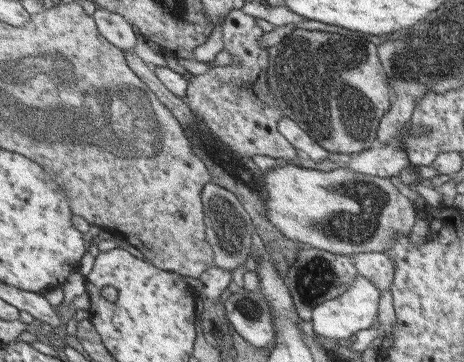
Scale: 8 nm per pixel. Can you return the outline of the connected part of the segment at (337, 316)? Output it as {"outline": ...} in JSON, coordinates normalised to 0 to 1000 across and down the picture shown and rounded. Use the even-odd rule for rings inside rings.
{"outline":[[[774,754],[761,765],[761,776],[748,787],[748,798],[731,818],[700,829],[668,854],[664,870],[664,903],[672,917],[709,939],[765,928],[769,912],[800,903],[815,870],[819,840],[819,807],[787,765]]]}

